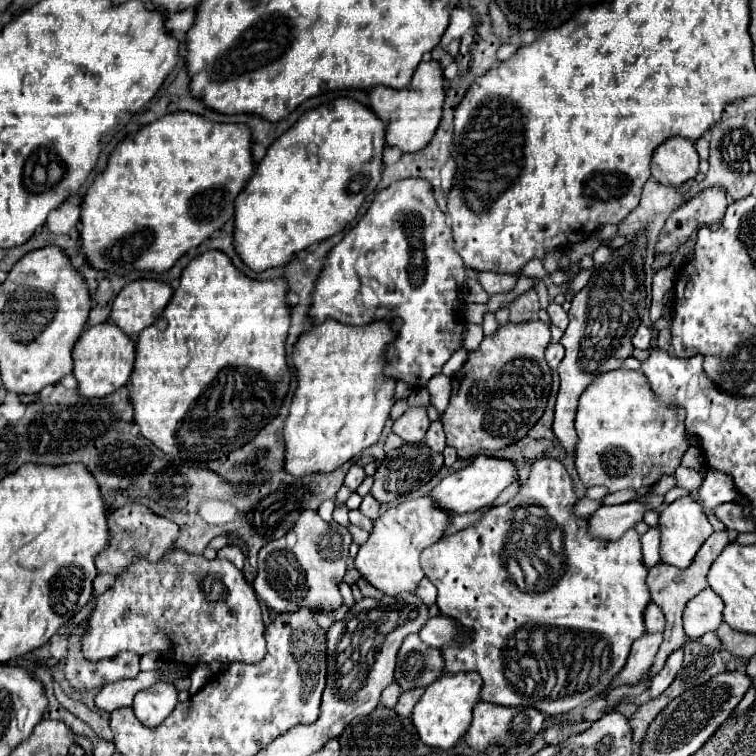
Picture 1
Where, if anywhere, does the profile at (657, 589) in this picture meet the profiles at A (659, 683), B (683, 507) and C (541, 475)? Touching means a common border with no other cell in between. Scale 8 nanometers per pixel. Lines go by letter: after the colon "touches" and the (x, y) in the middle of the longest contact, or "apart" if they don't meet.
A: touches (664, 662)
B: touches (692, 559)
C: touches (648, 585)

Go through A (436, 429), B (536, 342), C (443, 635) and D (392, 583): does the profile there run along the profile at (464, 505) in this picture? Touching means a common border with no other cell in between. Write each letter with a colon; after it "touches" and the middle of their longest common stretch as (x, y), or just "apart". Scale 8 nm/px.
A: apart
B: touches (480, 453)
C: apart
D: touches (439, 508)

